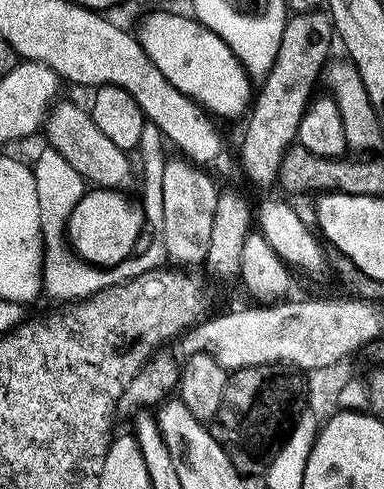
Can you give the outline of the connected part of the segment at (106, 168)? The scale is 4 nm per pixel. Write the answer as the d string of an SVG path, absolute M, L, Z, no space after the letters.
M63 104L50 115L45 126L48 145L61 153L86 181L104 189L116 189L131 172L128 155L117 147L94 123L92 113L73 104Z

